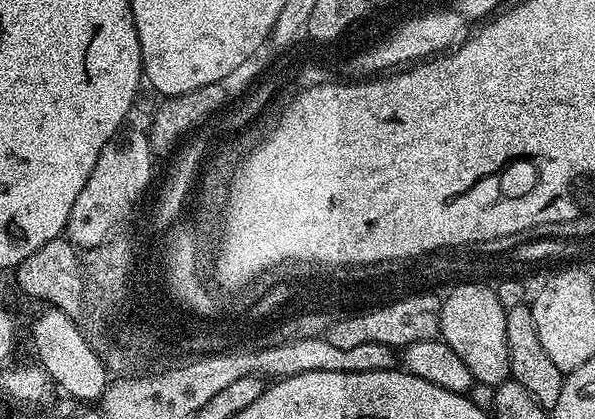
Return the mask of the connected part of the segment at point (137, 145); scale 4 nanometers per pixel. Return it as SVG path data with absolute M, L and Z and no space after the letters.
M145 132L125 133L115 136L100 151L96 167L88 183L84 183L84 191L80 191L80 195L76 195L76 203L72 203L64 230L71 245L96 248L105 244L110 237L115 236L117 229L114 228L133 211L134 204L150 185L156 161L155 154L150 151L150 138Z

